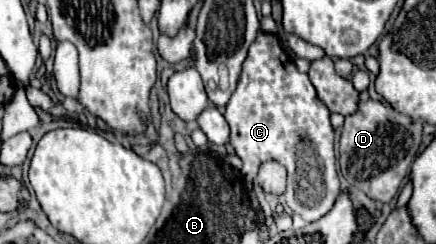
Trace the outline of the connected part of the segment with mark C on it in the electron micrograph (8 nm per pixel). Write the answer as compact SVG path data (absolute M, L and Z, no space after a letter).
M258 29L258 37L242 63L242 73L224 117L230 125L230 145L242 159L240 173L246 181L256 177L264 161L274 159L288 171L286 205L294 213L312 223L332 209L340 193L340 181L332 145L334 129L330 125L330 111L318 99L310 77L298 71L274 33Z

